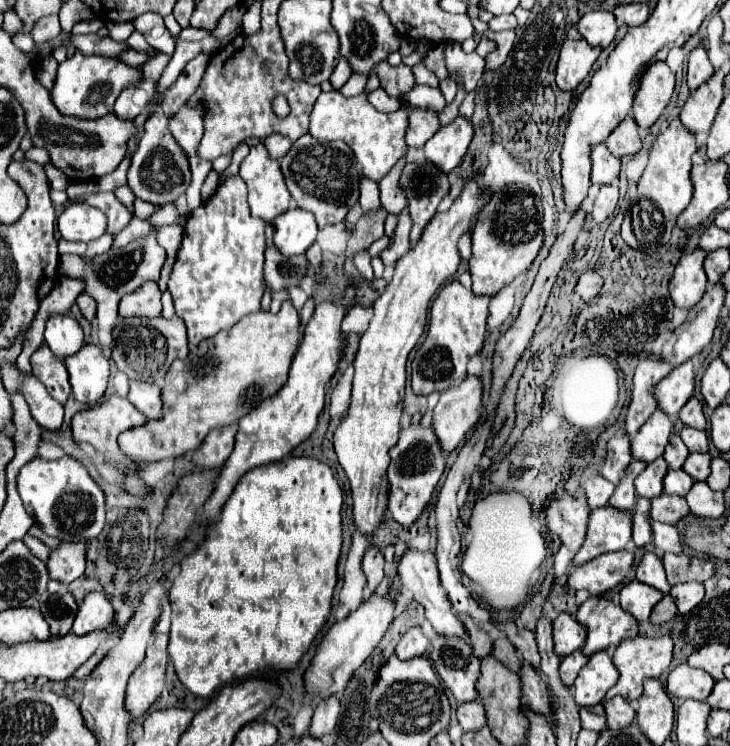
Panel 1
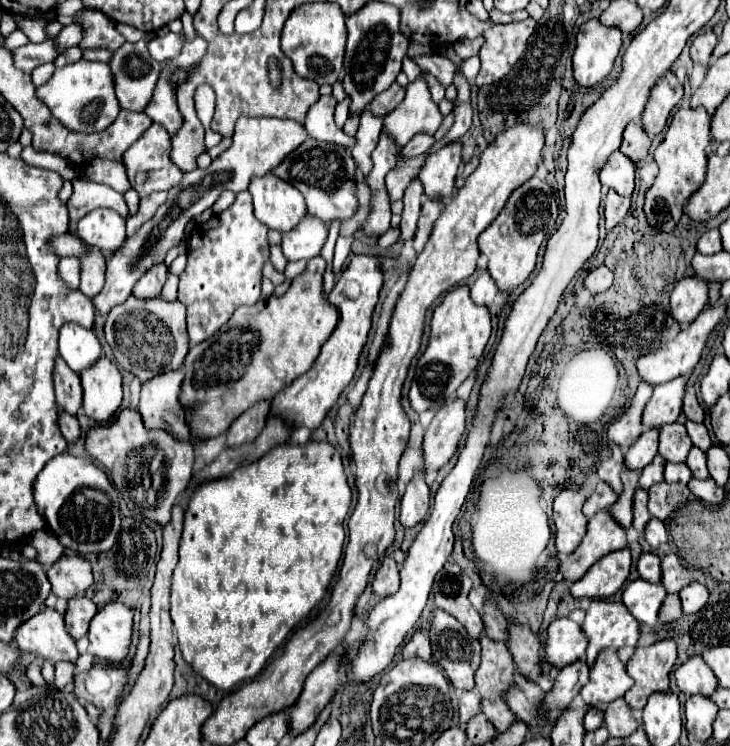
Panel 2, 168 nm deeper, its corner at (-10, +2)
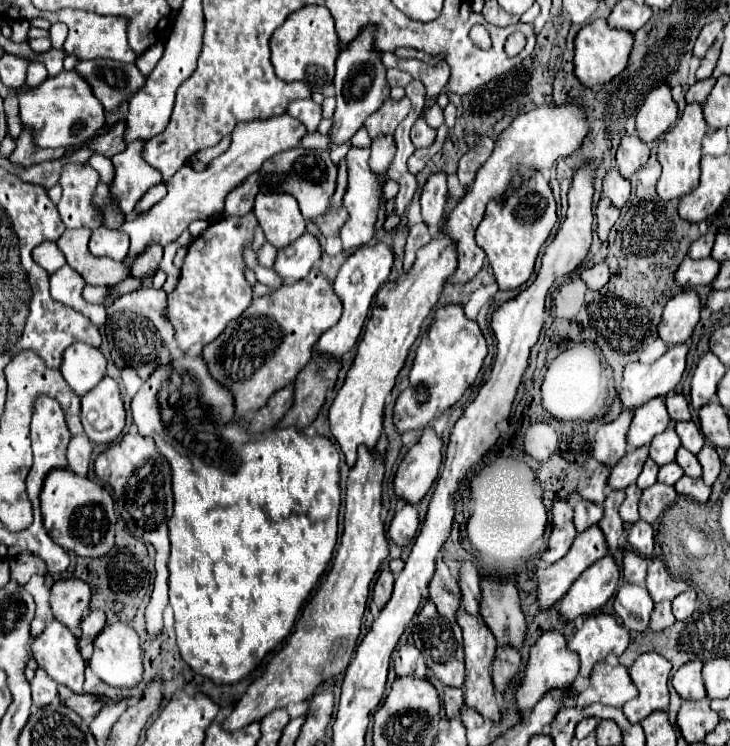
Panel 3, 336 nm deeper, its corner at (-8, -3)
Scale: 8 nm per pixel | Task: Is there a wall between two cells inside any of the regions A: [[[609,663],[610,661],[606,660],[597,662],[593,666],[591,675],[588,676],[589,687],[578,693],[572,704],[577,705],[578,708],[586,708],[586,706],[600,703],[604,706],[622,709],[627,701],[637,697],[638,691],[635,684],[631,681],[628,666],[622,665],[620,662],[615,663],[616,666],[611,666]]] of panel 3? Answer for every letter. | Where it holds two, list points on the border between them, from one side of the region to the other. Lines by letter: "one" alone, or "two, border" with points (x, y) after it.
A: one

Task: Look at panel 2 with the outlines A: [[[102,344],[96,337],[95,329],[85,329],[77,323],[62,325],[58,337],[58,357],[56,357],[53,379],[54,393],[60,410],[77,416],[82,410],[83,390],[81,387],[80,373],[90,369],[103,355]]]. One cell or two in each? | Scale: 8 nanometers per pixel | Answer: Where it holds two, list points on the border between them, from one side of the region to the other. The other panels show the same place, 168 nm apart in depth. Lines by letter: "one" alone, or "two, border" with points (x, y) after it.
A: two, border (58, 356), (68, 365), (79, 374)

